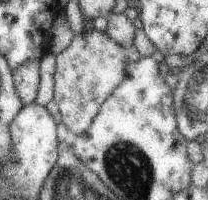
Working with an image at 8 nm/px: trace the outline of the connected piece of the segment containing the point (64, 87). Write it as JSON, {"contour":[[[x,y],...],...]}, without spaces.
{"contour":[[[93,29],[74,35],[69,47],[56,54],[54,100],[61,111],[61,122],[67,126],[72,137],[85,134],[101,104],[125,79],[125,65],[128,62],[126,50],[103,31]]]}

